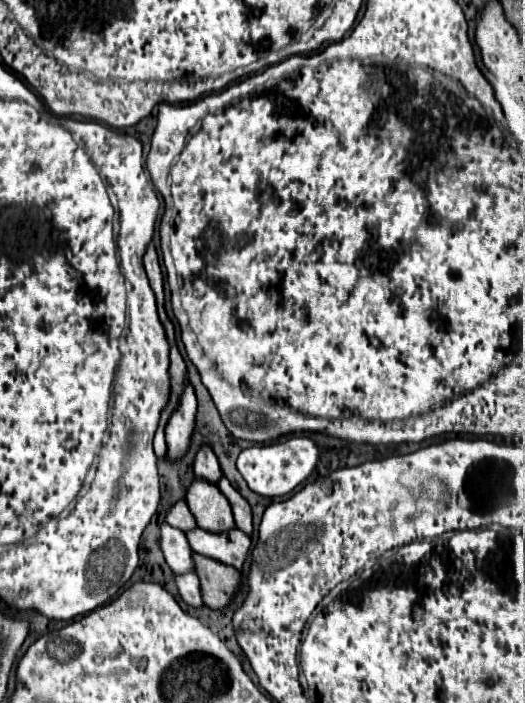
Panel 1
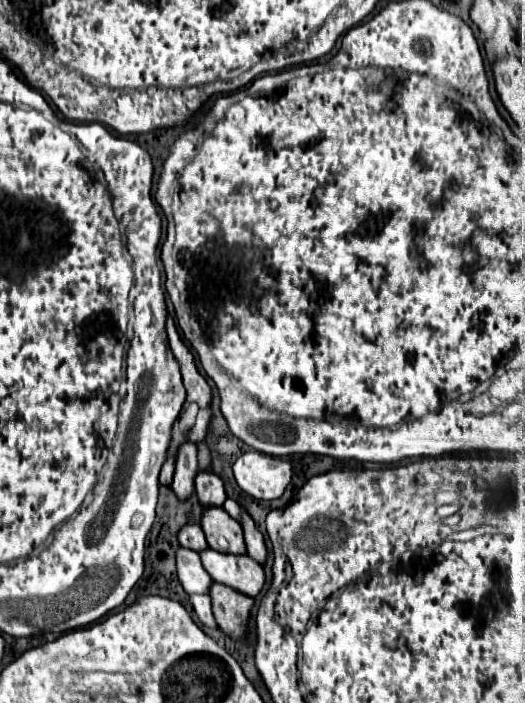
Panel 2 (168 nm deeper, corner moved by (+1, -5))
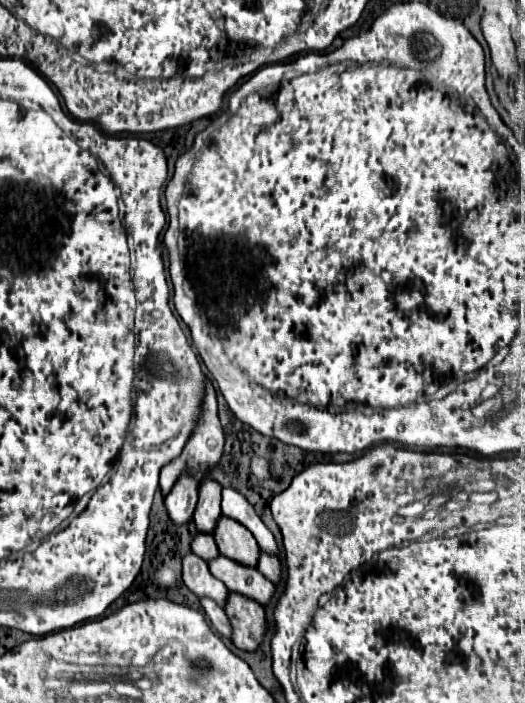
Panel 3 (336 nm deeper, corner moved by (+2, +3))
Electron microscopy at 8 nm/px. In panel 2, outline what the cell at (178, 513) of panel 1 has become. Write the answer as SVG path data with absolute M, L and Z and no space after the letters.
M187 524L181 532L179 532L179 542L181 546L193 550L193 552L201 552L201 550L207 550L207 540L205 540L205 534L201 530L199 524Z

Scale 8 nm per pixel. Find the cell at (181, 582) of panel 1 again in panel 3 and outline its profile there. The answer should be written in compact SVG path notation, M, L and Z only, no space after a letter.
M200 598L200 604L202 604L206 616L210 618L212 626L214 626L224 638L230 638L230 622L228 622L224 610L222 610L212 598Z

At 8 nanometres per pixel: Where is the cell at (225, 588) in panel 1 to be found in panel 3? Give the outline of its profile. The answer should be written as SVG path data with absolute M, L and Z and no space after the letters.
M230 592L224 604L224 612L232 626L232 644L240 650L256 650L266 628L264 608L252 598Z

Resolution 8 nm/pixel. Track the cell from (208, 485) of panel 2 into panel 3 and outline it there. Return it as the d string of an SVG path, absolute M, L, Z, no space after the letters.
M206 478L200 484L198 504L194 512L194 524L198 530L212 534L216 526L216 518L220 518L220 492L222 492L222 486L212 478Z

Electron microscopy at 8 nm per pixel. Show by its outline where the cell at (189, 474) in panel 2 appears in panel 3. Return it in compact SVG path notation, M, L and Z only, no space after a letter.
M184 472L172 486L164 504L170 518L176 524L186 524L192 520L196 500L198 500L198 480L194 478L194 474Z

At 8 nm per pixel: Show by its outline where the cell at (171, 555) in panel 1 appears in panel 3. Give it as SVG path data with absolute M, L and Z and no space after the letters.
M190 552L182 558L182 580L198 598L208 596L214 598L218 606L224 606L228 598L228 588L210 574L208 564L200 556Z

